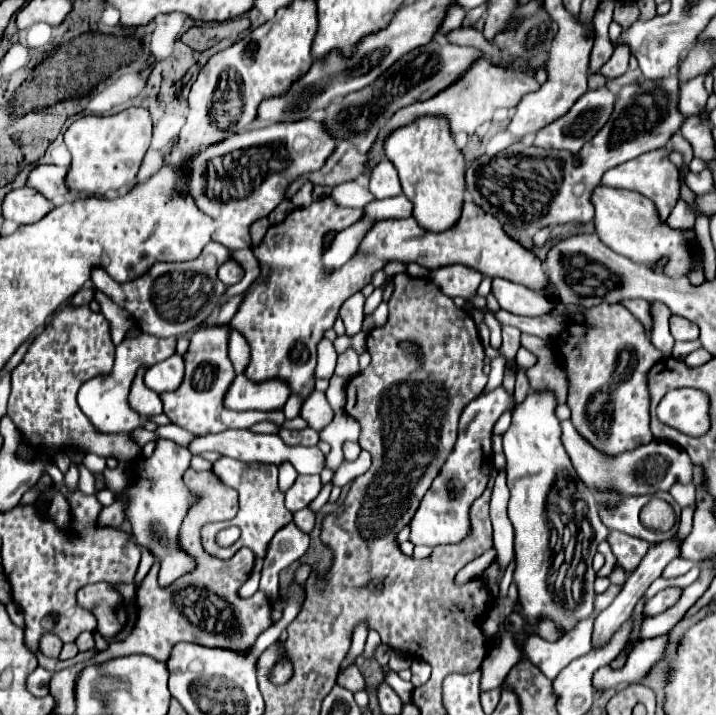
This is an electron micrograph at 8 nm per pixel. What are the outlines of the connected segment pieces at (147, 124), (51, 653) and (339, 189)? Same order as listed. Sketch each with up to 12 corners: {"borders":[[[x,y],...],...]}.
{"borders":[[[145,109],[85,115],[65,131],[65,187],[133,183],[151,145]],[[43,637],[39,649],[45,657],[59,657],[63,641]],[[355,179],[333,187],[339,207],[365,207],[375,197],[365,181]]]}

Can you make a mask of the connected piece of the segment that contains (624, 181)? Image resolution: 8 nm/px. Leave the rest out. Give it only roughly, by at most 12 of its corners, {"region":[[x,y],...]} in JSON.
{"region":[[671,147],[609,169],[601,183],[651,199],[667,219],[679,199]]}

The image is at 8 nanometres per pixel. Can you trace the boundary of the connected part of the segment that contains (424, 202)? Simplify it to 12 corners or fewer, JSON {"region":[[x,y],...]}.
{"region":[[447,121],[393,131],[385,155],[431,233],[463,211],[465,161]]}

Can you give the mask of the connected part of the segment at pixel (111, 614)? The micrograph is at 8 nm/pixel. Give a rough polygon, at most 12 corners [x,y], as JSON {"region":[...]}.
{"region":[[108,582],[81,587],[77,603],[95,615],[97,633],[117,635],[127,621]]}

